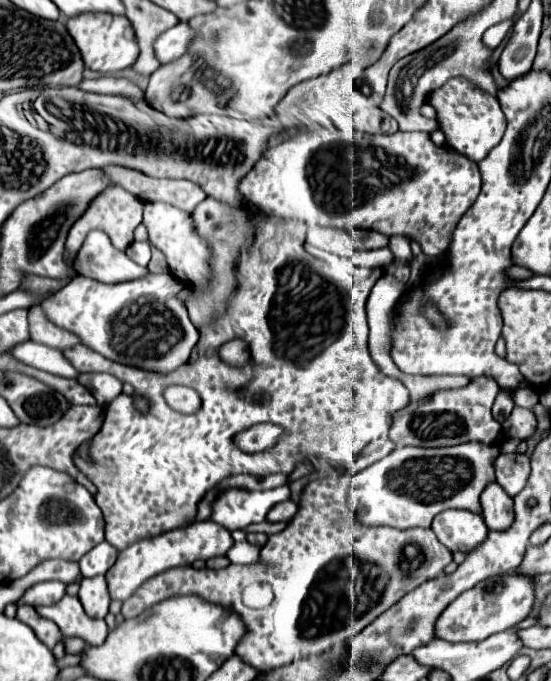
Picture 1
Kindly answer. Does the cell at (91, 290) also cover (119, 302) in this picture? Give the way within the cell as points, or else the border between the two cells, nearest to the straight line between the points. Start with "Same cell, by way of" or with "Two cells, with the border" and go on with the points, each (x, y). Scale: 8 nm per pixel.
Same cell, by way of (104, 302)

